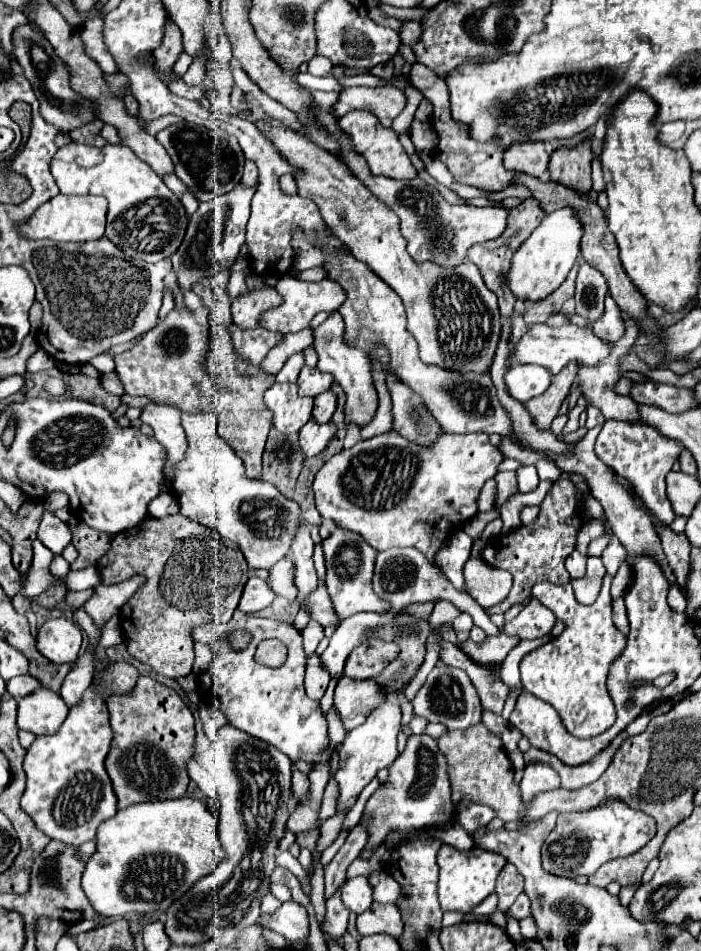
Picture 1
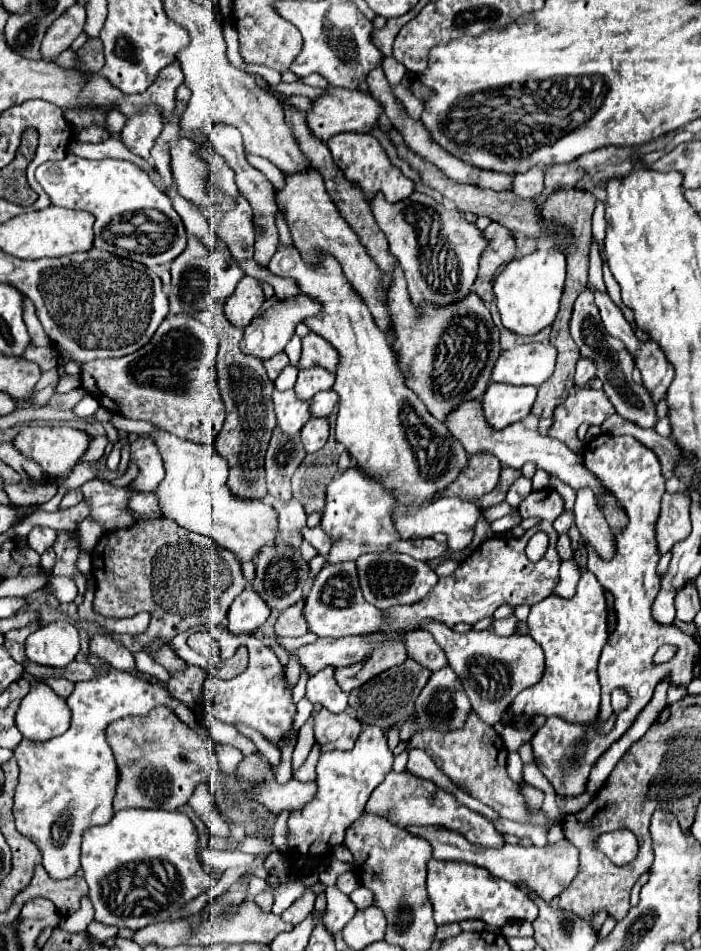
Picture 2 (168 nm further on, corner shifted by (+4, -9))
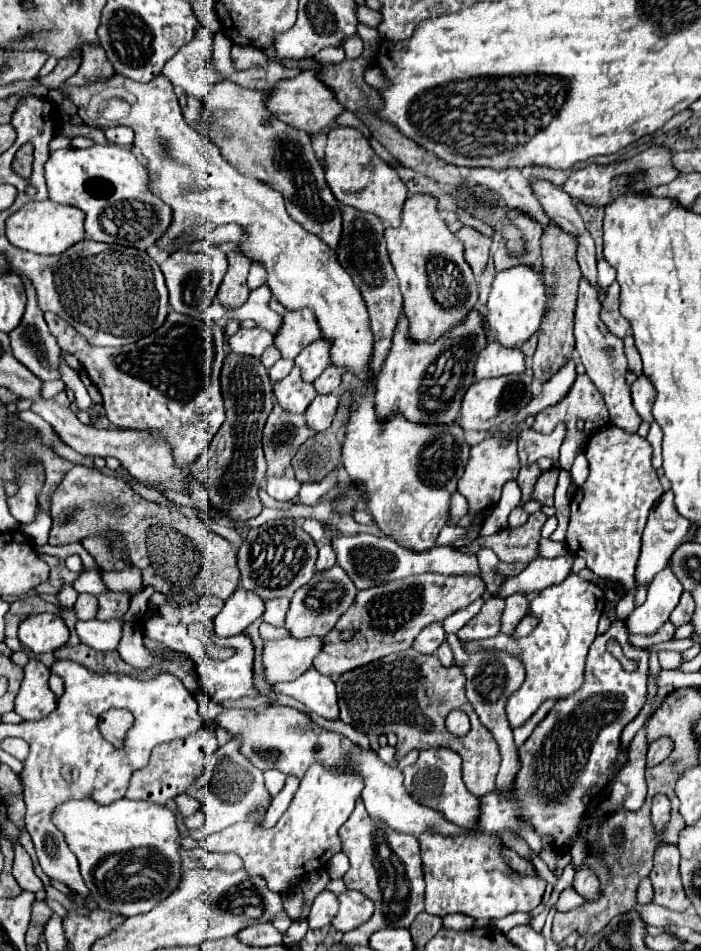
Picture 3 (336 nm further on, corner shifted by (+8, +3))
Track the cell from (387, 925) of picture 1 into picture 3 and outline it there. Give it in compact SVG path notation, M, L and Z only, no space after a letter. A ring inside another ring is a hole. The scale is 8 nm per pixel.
M345 891L339 895L339 911L333 917L333 927L341 933L355 929L373 915L373 901L359 891Z

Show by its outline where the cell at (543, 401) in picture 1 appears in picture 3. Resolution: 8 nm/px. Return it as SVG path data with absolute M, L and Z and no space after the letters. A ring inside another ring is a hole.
M551 223L543 231L541 239L541 249L543 249L543 275L545 275L545 285L551 289L551 295L547 299L547 313L541 321L541 327L537 331L539 335L539 345L533 355L533 375L539 381L547 381L565 361L571 359L571 353L575 349L575 339L573 339L573 317L575 317L575 301L577 301L577 285L581 279L581 271L575 259L577 245L573 245L573 237L569 237L563 229L559 229L555 223Z

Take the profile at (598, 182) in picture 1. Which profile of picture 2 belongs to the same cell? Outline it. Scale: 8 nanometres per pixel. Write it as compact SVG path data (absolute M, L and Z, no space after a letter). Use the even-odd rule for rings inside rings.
M597 201L597 207L595 207L595 213L593 213L593 237L595 237L595 243L601 245L603 243L603 237L605 237L605 201Z

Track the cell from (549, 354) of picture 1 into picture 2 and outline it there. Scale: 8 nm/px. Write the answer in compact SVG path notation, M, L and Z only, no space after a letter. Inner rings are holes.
M549 341L523 343L505 349L495 363L491 381L539 387L553 375L555 355L557 351Z

